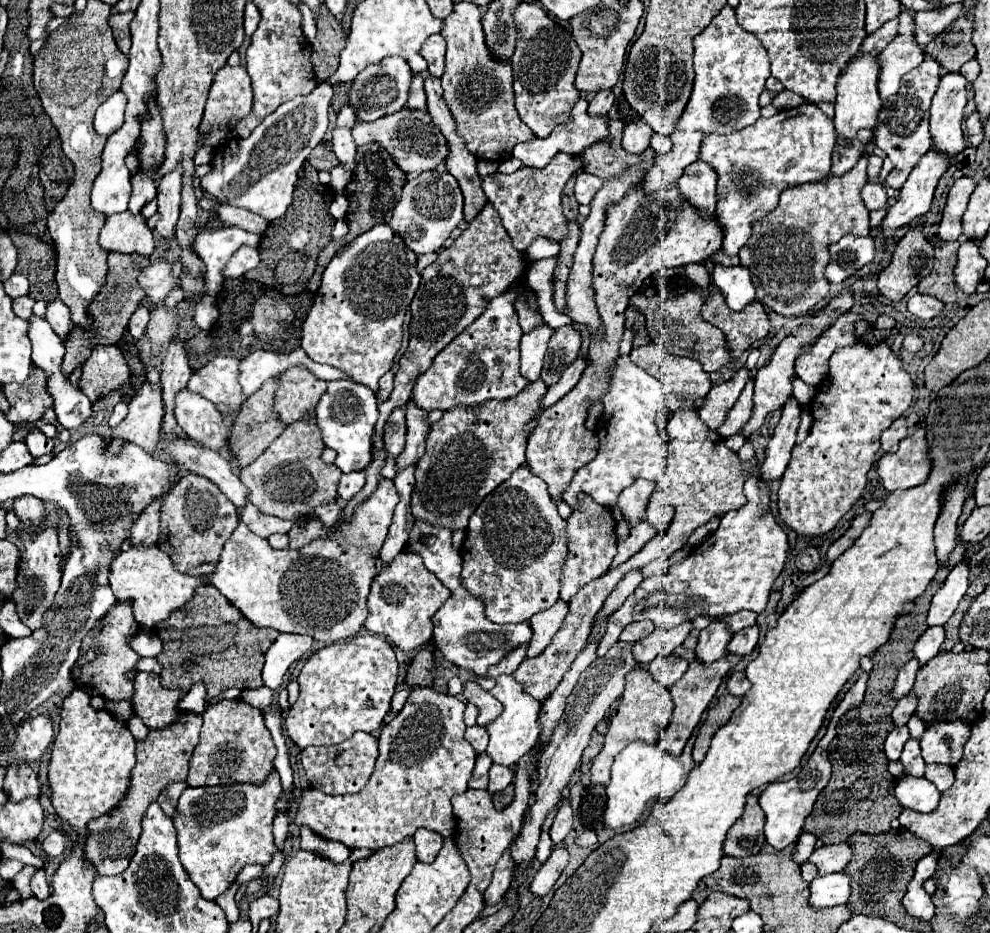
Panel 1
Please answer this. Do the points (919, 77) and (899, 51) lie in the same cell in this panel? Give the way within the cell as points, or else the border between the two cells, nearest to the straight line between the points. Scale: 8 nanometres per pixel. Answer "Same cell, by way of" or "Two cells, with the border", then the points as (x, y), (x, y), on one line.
Two cells, with the border (883, 101), (898, 93), (901, 79), (910, 70), (920, 66), (925, 57)

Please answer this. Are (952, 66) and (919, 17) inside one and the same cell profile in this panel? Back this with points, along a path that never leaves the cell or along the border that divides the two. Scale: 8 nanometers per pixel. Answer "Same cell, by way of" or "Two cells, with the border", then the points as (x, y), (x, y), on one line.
Two cells, with the border (923, 49), (934, 38), (937, 38), (938, 34), (946, 30), (954, 20), (969, 16)

